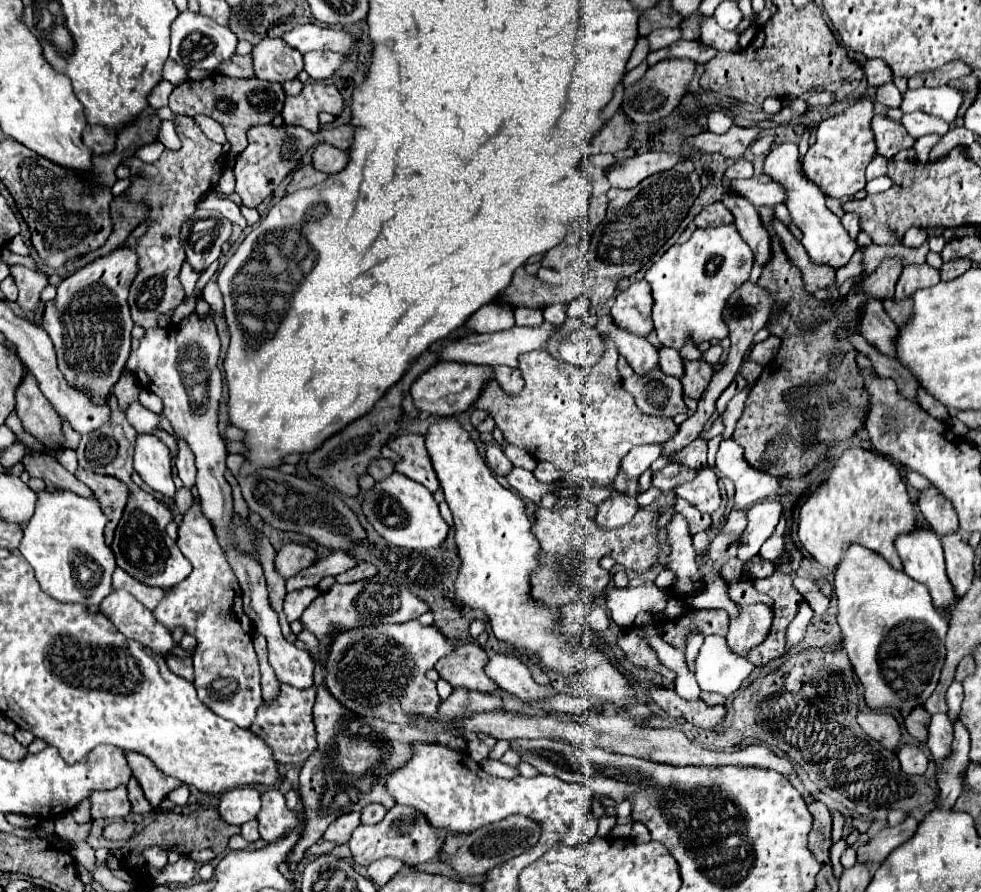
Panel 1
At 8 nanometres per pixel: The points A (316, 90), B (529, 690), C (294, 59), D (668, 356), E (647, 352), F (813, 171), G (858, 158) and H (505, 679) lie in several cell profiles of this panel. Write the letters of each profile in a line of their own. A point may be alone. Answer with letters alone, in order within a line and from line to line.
A
B H
C
D
E
F G

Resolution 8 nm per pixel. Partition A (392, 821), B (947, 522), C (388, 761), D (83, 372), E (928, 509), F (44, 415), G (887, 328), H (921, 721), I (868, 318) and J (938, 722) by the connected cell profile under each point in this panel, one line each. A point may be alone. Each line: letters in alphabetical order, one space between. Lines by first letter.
A
B E
C
D
F
G I
H
J

